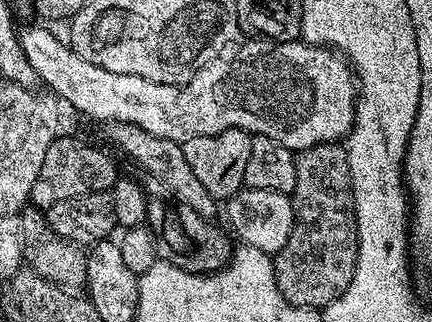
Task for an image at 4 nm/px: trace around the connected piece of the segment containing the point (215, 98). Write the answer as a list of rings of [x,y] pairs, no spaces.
[[[28,24],[19,31],[18,42],[22,47],[33,71],[40,73],[40,78],[45,82],[47,89],[51,93],[59,96],[65,103],[69,102],[76,110],[81,110],[84,114],[89,114],[92,118],[101,118],[105,124],[113,122],[129,122],[130,124],[138,124],[138,128],[142,128],[146,132],[150,132],[154,136],[162,136],[166,140],[174,140],[183,144],[187,138],[194,136],[202,136],[203,134],[216,134],[219,130],[228,130],[232,126],[239,126],[242,130],[247,130],[253,135],[265,134],[267,138],[278,140],[286,148],[290,148],[293,152],[308,150],[311,146],[320,146],[324,142],[340,142],[351,131],[356,121],[356,99],[358,97],[358,83],[353,75],[351,66],[337,51],[322,46],[313,46],[304,40],[293,40],[290,42],[281,42],[273,40],[267,36],[256,36],[253,42],[244,42],[240,46],[240,50],[233,52],[229,58],[225,56],[217,56],[212,62],[207,62],[202,69],[196,73],[192,79],[183,86],[171,86],[170,84],[158,84],[146,80],[142,76],[130,76],[122,72],[110,72],[106,68],[98,68],[98,64],[90,64],[90,60],[82,60],[82,56],[78,56],[73,52],[71,45],[66,44],[60,38],[55,38],[50,31],[44,26],[34,26]]]

